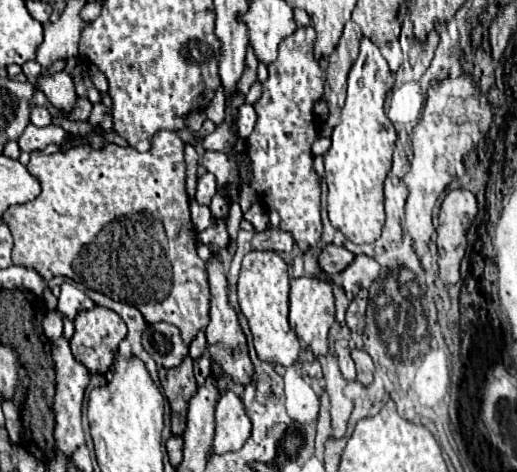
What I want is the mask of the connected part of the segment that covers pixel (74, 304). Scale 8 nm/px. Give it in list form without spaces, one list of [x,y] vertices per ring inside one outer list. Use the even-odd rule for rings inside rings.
[[[62,283],[62,291],[58,297],[58,315],[60,317],[74,321],[78,311],[92,309],[92,307],[94,307],[94,301],[88,299],[88,295],[84,295],[80,289],[76,289],[70,283]]]

